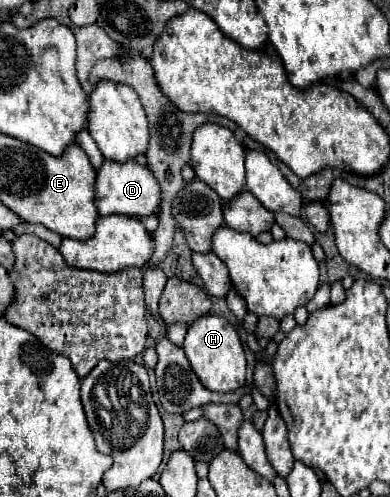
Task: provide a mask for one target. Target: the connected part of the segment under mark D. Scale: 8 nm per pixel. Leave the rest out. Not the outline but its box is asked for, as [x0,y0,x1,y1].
[95,160,159,216]

